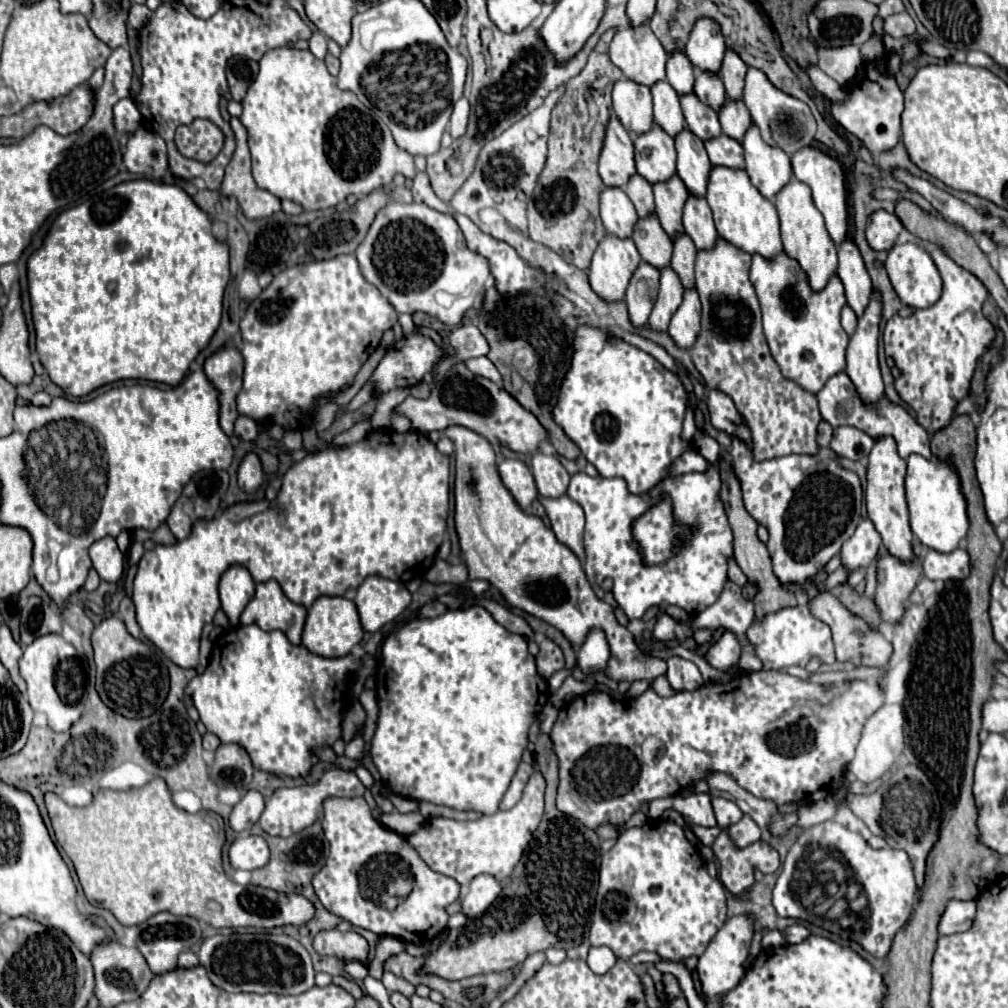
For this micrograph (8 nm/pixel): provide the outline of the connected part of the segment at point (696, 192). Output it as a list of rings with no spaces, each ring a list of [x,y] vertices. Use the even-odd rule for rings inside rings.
[[[690,130],[680,132],[674,140],[678,152],[678,176],[692,196],[704,198],[708,188],[708,172],[712,172],[704,142],[696,138]]]

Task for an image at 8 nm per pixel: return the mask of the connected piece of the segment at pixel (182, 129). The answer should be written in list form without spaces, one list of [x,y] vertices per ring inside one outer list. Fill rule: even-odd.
[[[198,118],[188,126],[178,126],[174,142],[182,156],[200,162],[212,162],[224,146],[224,134],[210,120]]]

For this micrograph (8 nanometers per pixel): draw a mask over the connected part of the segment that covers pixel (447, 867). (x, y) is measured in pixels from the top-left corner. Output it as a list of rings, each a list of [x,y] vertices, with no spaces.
[[[534,768],[522,800],[510,810],[498,810],[490,816],[480,816],[474,822],[456,822],[450,818],[428,818],[422,828],[408,836],[410,846],[418,856],[434,870],[444,876],[454,878],[462,888],[472,882],[478,874],[492,874],[498,880],[510,876],[518,864],[524,848],[528,846],[532,832],[538,828],[544,814],[544,776]]]

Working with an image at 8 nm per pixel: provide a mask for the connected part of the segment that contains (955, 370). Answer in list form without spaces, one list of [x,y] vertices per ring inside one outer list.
[[[936,246],[930,248],[930,256],[944,282],[942,296],[930,308],[914,310],[914,314],[908,318],[902,318],[898,314],[892,316],[884,328],[884,350],[886,350],[886,356],[892,356],[896,366],[900,368],[900,378],[894,380],[896,392],[900,394],[902,402],[916,412],[916,422],[932,436],[940,428],[946,428],[952,422],[956,402],[960,402],[964,396],[970,394],[970,382],[972,382],[976,364],[996,340],[996,330],[990,324],[990,320],[982,314],[982,304],[988,296],[988,290],[984,288],[984,284],[974,274],[970,274],[968,270],[960,268],[954,260],[950,260],[940,248]]]

